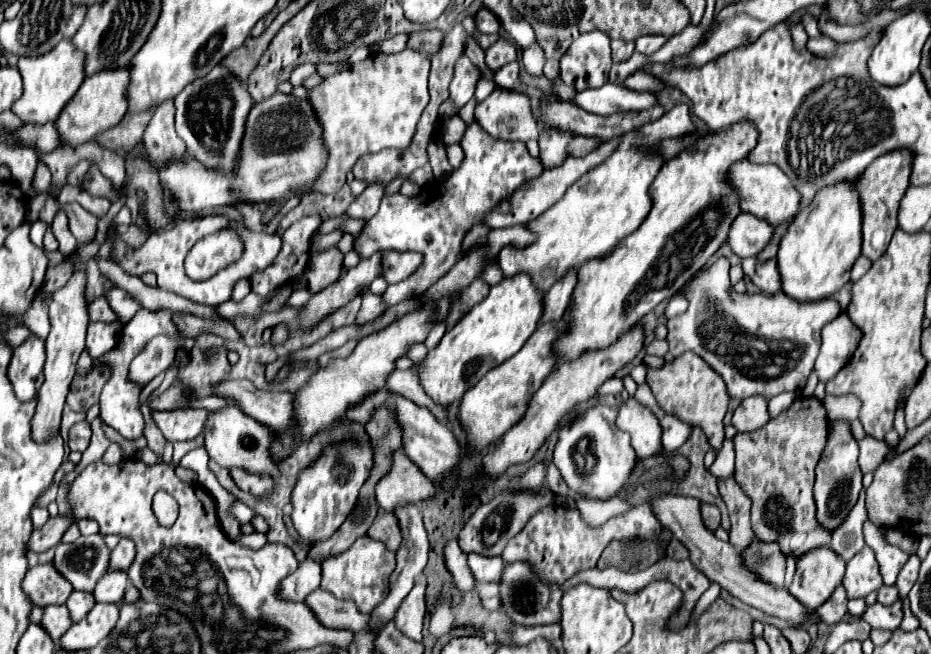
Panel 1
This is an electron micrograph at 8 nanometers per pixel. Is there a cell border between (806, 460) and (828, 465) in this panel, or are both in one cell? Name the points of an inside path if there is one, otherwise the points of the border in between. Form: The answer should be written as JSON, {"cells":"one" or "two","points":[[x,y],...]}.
{"cells":"two","points":[[829,420],[826,446],[815,468],[813,496],[817,507],[817,520],[824,526],[824,529],[829,529],[831,532]]}

